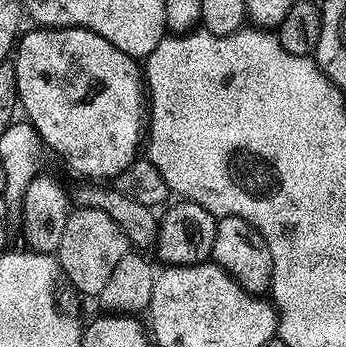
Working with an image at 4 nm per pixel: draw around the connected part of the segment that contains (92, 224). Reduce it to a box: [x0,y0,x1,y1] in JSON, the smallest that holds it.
[56,207,131,299]

